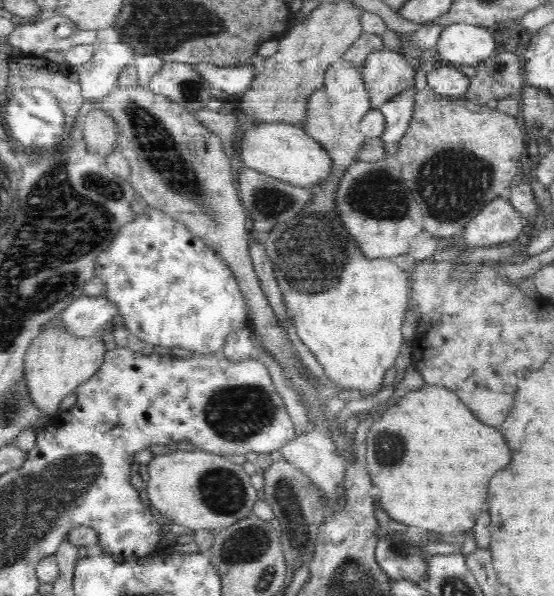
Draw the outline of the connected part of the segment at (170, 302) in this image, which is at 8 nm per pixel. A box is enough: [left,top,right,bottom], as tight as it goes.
[95,206,247,354]

